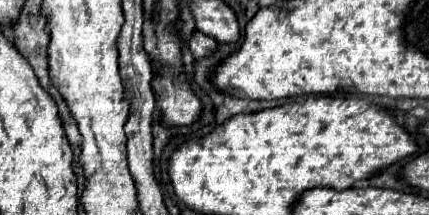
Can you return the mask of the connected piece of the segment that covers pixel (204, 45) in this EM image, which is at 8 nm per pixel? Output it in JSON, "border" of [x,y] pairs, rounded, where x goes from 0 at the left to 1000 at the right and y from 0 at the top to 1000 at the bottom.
{"border":[[[455,135],[455,144],[445,153],[445,172],[441,172],[441,228],[445,228],[450,265],[459,265],[459,274],[487,256],[487,247],[501,228],[501,209],[506,209],[501,181],[473,163],[473,153],[459,144],[459,135]]]}

